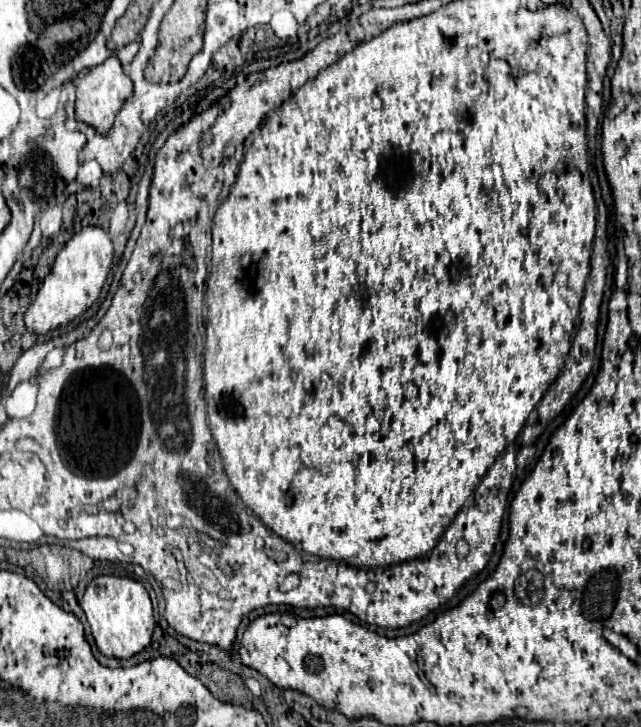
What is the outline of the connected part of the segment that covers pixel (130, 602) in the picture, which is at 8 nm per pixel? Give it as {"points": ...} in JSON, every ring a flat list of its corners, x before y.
{"points":[[96,576,84,592,82,610,86,612,96,646,104,656,130,658,150,644,156,622,150,596,140,582,120,576]]}

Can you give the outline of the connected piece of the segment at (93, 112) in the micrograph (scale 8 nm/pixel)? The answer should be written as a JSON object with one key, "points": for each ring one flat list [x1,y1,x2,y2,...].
{"points":[[116,56,106,58,102,64,90,68,76,84,76,120,94,126,100,134,108,134,112,128,114,116,122,108,122,104,130,98,132,80,122,72,120,60]]}

